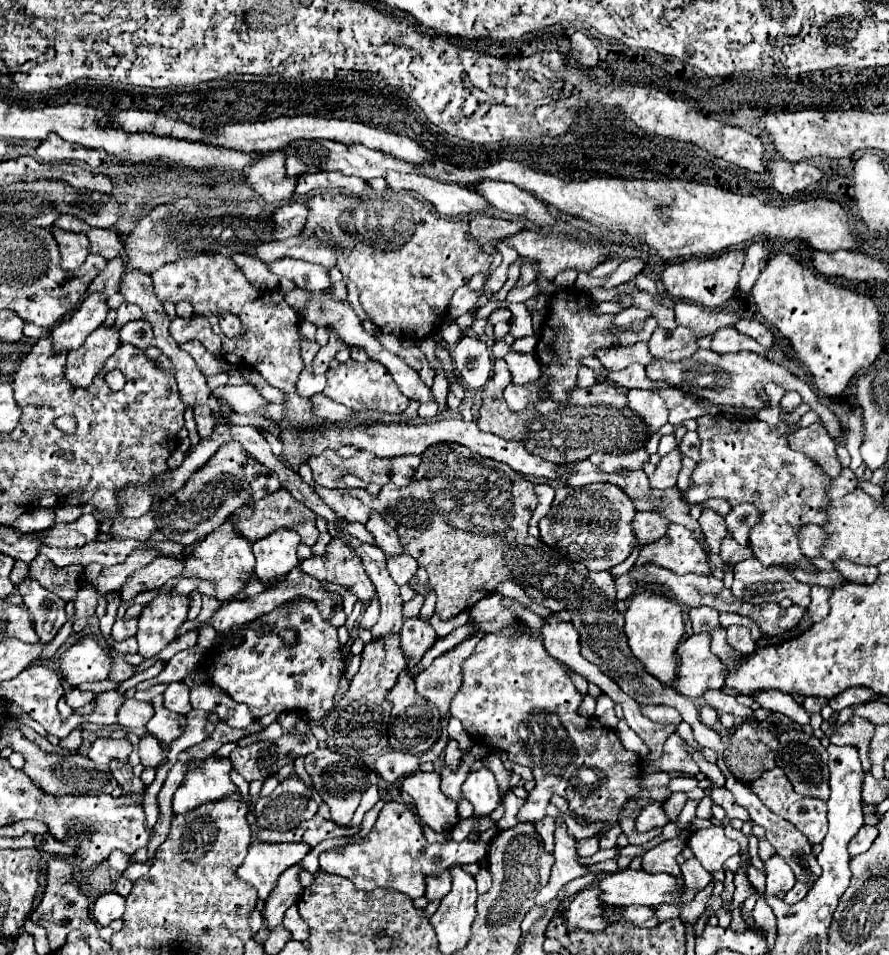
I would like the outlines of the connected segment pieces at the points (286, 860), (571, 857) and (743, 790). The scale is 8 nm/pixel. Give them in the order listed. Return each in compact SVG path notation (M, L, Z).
M251 842L249 854L243 866L237 870L237 876L249 884L253 884L259 892L259 898L265 900L269 892L275 888L277 878L291 866L295 866L311 846L305 842L283 842L283 844L269 844L269 842Z
M557 824L555 830L555 866L551 870L551 878L549 884L545 888L539 890L539 894L535 896L535 906L541 906L549 900L553 900L557 896L557 892L573 878L585 876L589 870L587 866L581 866L577 860L577 852L575 852L575 838L569 836L567 826L565 824Z
M719 764L719 768L723 770L723 774L725 774L725 788L735 796L735 800L737 800L737 804L739 806L743 806L743 808L747 808L749 810L749 816L751 816L751 820L755 822L755 824L759 824L759 826L763 826L765 828L765 836L767 836L767 840L775 846L775 850L777 850L777 854L789 864L789 868L793 870L793 874L795 874L795 878L799 880L799 882L803 882L803 884L813 884L815 882L815 878L819 878L819 874L821 874L821 870L819 870L819 864L817 864L817 858L813 856L813 852L811 852L811 844L807 842L807 838L799 832L799 830L795 830L795 826L791 826L791 822L787 822L785 818L779 818L777 814L773 814L761 800L759 800L759 796L749 788L749 784L745 786L743 782L739 782L735 776L731 776L729 774L729 770L727 770L727 766L725 764Z

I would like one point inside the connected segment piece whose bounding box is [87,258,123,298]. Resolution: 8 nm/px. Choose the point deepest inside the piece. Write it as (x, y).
(106, 282)

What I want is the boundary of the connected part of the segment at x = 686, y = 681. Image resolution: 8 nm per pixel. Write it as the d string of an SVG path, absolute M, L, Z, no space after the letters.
M699 634L689 636L677 650L679 674L677 690L687 698L701 698L709 688L723 686L725 666L709 650L711 636Z

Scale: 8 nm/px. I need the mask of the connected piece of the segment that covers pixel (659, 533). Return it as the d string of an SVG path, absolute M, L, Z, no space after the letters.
M637 512L633 518L633 530L639 546L651 544L659 538L663 538L669 522L661 518L657 512Z

